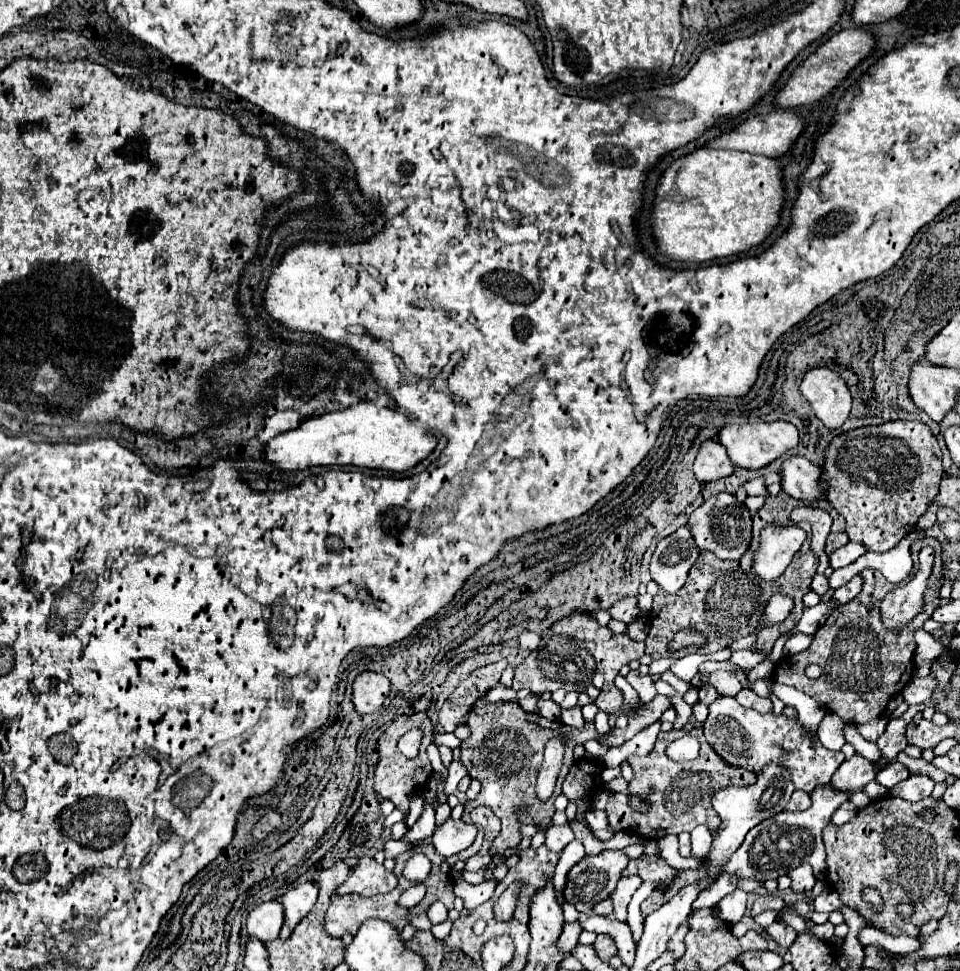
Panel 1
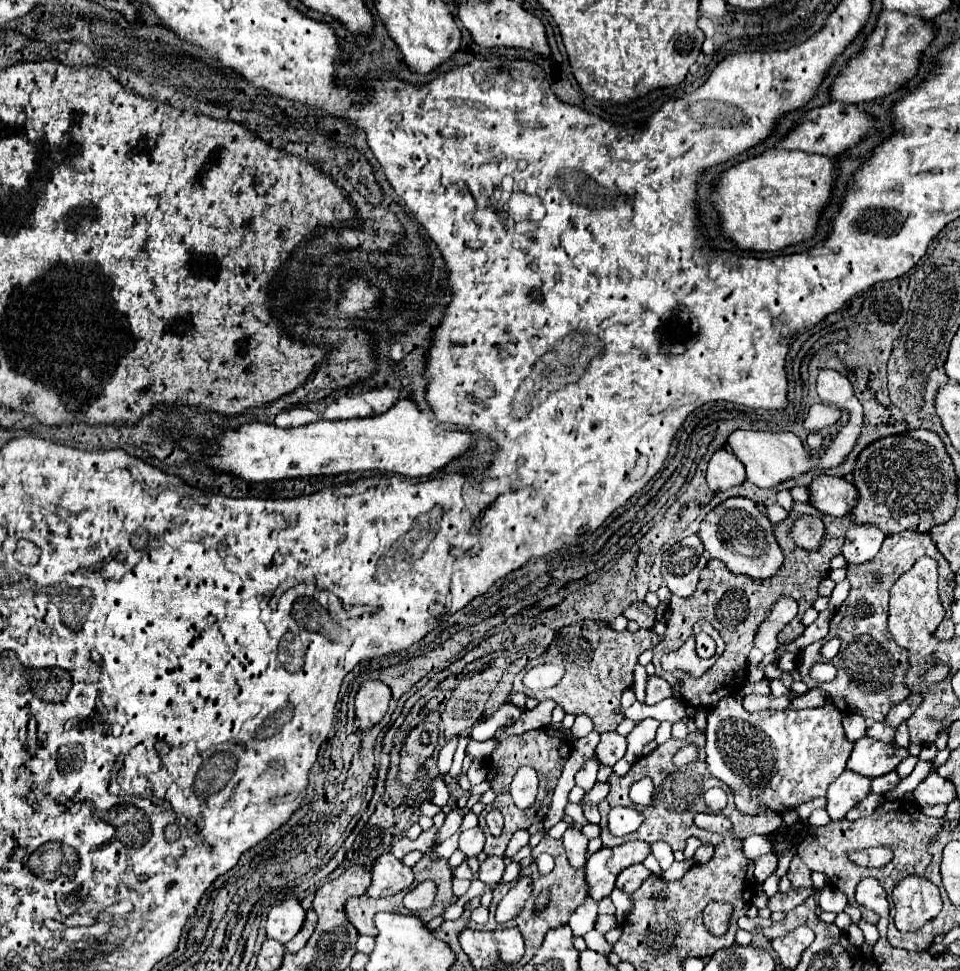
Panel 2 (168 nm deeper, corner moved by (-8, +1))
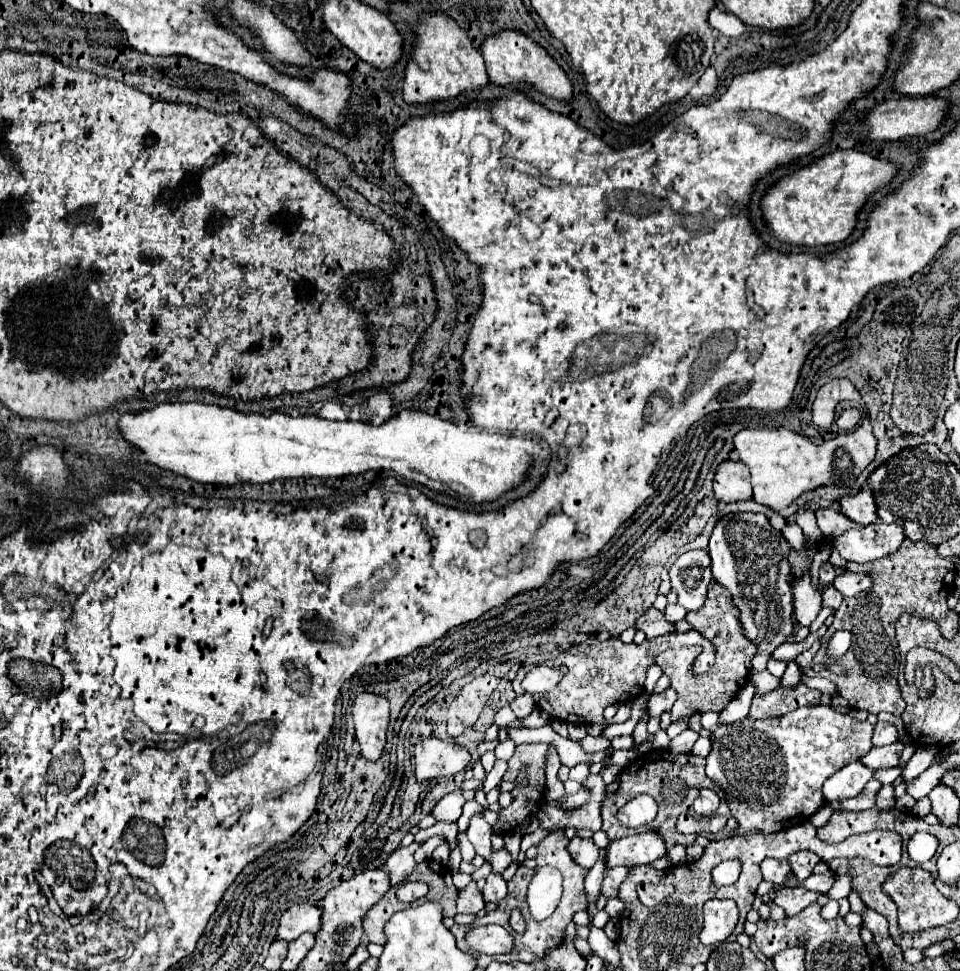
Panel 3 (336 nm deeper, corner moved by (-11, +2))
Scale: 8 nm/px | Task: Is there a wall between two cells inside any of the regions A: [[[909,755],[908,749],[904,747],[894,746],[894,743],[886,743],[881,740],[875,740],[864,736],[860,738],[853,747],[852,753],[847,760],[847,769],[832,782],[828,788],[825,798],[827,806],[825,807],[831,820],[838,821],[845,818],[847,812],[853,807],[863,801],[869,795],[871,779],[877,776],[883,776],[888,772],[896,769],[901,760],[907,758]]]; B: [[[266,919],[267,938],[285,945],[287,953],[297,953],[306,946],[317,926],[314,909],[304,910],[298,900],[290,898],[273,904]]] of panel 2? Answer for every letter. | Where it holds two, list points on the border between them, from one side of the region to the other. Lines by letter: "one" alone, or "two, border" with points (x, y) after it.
A: two, border (847, 769), (859, 773), (871, 778)
B: two, border (307, 910), (300, 929), (284, 944)

